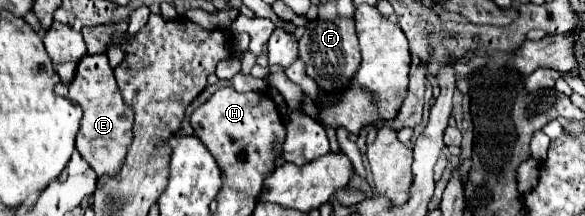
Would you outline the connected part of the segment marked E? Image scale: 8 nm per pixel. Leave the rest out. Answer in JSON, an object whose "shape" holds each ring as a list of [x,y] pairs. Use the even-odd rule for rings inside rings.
{"shape":[[[85,55],[77,67],[75,79],[69,85],[59,83],[55,91],[77,101],[83,109],[83,119],[77,133],[77,151],[81,157],[95,169],[99,177],[119,173],[121,161],[125,161],[125,153],[133,139],[133,109],[129,109],[121,97],[107,55]]]}

